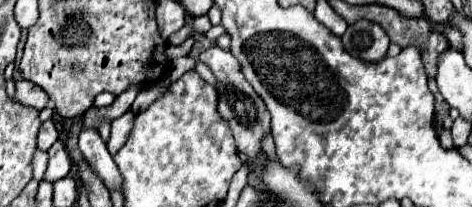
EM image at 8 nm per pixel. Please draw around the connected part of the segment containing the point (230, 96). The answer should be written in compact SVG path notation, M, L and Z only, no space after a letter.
M212 45L200 53L200 59L210 67L210 71L214 73L214 77L218 81L216 91L218 91L218 113L220 113L220 117L230 123L238 151L246 153L248 161L252 161L262 151L262 147L260 147L262 135L270 131L270 113L264 107L264 101L258 97L258 93L254 93L252 85L242 77L240 65L230 51L224 51L218 45Z

